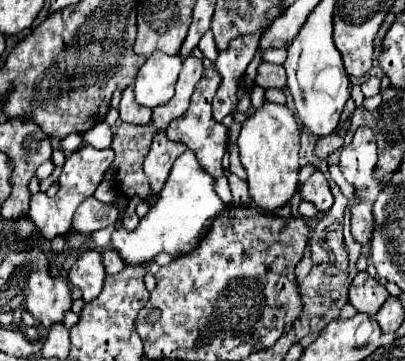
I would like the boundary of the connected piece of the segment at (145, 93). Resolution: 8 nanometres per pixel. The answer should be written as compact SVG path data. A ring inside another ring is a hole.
M162 51L150 55L134 81L134 95L138 105L158 107L174 97L174 85L182 69L178 55L166 55Z

